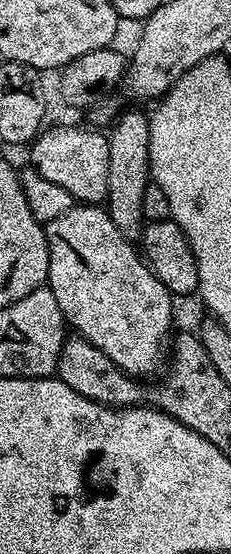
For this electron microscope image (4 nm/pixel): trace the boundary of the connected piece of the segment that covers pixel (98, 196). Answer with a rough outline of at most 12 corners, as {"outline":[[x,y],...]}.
{"outline":[[55,127],[30,148],[35,170],[72,200],[102,204],[108,136]]}

